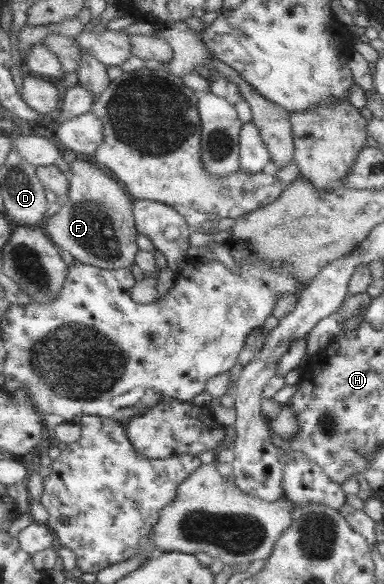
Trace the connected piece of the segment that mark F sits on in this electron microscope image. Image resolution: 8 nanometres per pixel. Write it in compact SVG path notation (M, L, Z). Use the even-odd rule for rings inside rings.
M76 160L70 172L70 201L62 201L61 210L42 222L48 236L64 251L69 251L74 259L103 269L132 268L141 253L135 217L135 200L124 192L124 188L100 172L95 162Z

